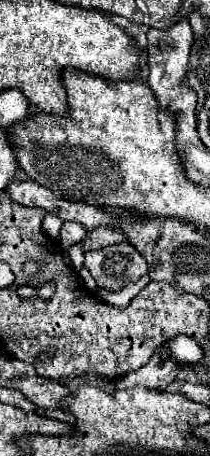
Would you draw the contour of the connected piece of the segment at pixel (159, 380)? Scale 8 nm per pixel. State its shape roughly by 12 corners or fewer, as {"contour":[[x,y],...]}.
{"contour":[[159,346],[137,376],[123,376],[117,388],[141,384],[163,390],[181,366]]}

